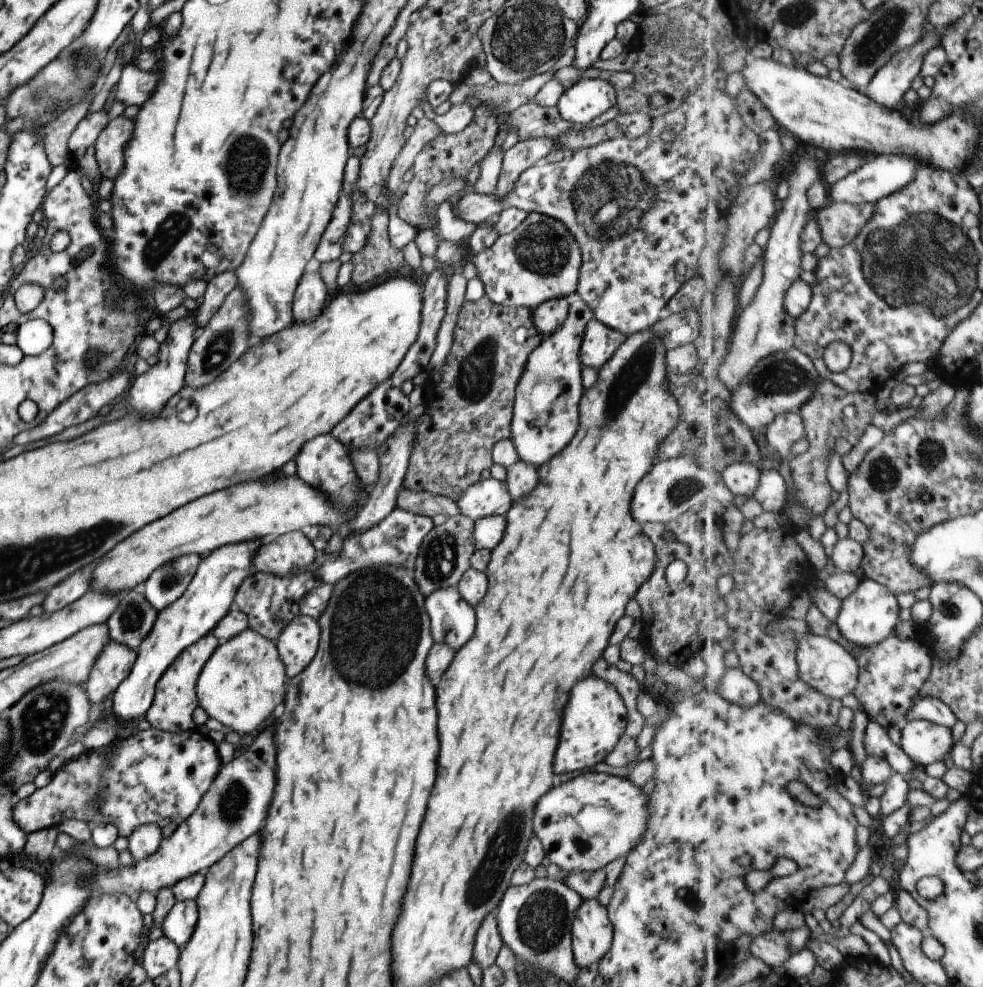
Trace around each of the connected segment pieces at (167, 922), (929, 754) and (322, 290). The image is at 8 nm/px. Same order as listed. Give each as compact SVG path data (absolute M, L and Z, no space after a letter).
M177 901L162 923L163 935L182 948L192 938L198 917L195 901Z
M930 719L912 720L902 726L901 745L918 764L928 766L952 752L956 743L951 729Z
M319 270L304 273L294 294L292 304L294 318L300 320L300 322L314 320L322 312L322 308L326 304L324 300L328 298L327 289Z

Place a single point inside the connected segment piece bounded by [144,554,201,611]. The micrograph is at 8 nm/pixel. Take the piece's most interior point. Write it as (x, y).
(163, 587)

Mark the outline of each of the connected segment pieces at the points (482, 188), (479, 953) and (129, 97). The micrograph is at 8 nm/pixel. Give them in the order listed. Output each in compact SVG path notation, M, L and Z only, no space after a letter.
M499 130L494 140L494 146L488 150L488 154L482 158L480 163L480 174L476 184L475 192L478 194L493 194L496 190L498 177L500 176L503 154L502 144L506 136L506 130Z
M494 908L484 922L480 924L475 938L474 945L474 962L482 969L488 968L495 964L496 957L500 948L503 946L502 936L498 928L497 918L495 915L497 908Z
M129 62L122 69L122 73L116 86L116 98L124 106L140 106L150 98L158 82L156 70L140 70L134 62Z

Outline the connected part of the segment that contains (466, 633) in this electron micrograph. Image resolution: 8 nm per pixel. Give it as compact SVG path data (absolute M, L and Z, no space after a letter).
M456 587L432 591L425 598L425 607L436 644L448 644L458 650L472 638L476 628L474 607L462 600Z

